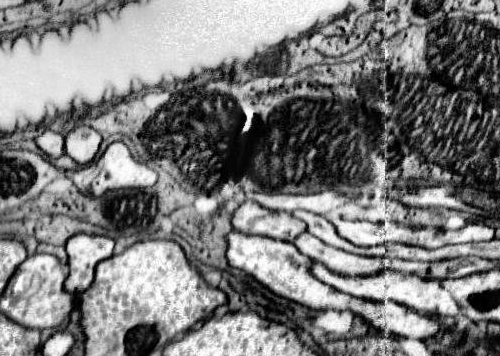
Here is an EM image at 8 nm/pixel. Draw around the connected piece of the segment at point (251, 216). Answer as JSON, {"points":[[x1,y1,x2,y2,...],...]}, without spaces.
{"points":[[253,200,243,202,231,216,235,230,245,234,271,236,275,240,293,242,301,232,305,232,303,222,293,218,289,212,273,212,259,206]]}

